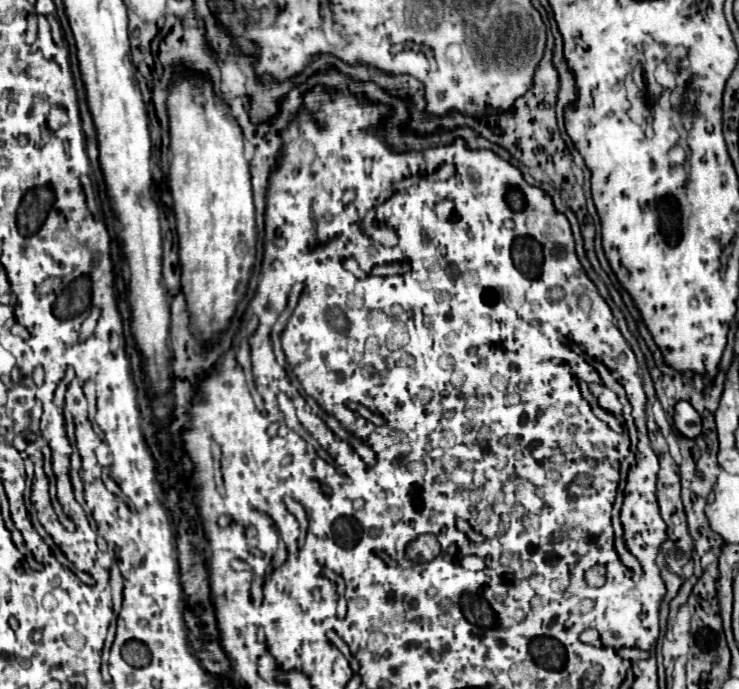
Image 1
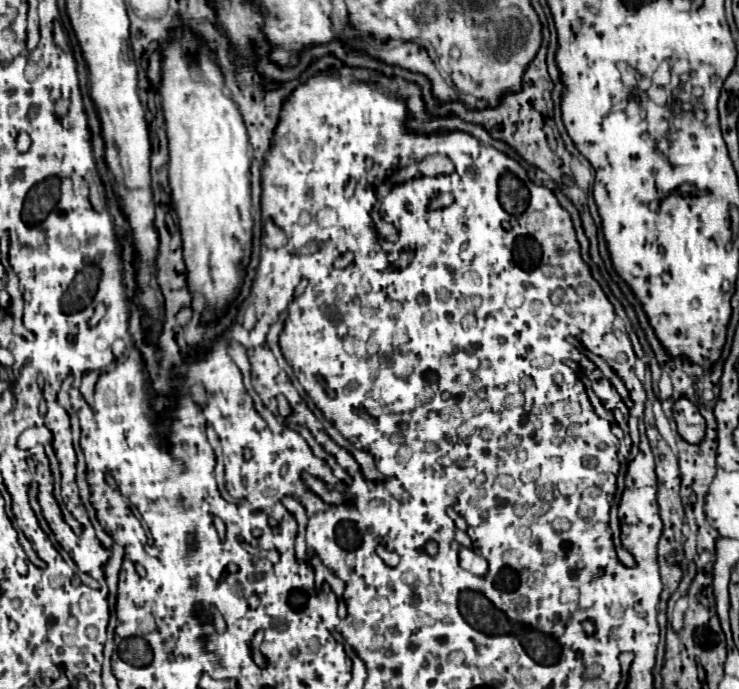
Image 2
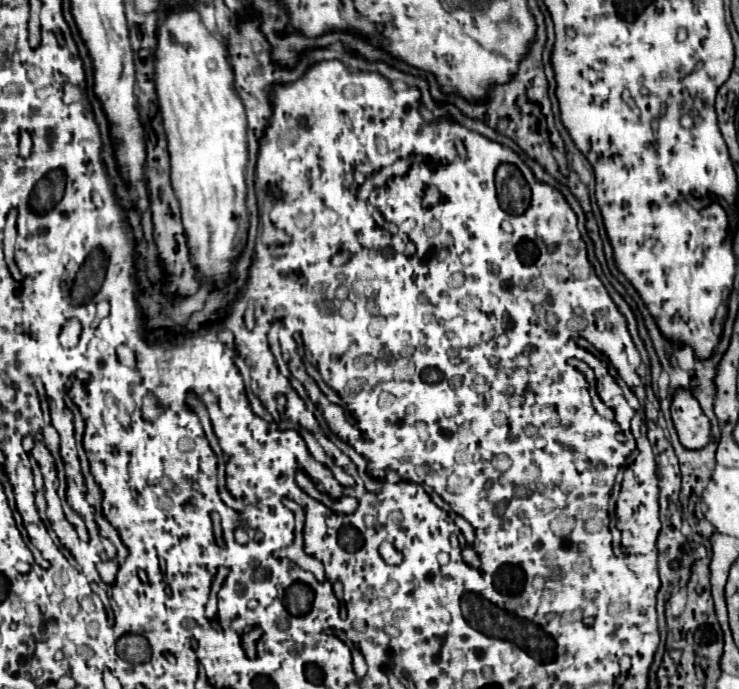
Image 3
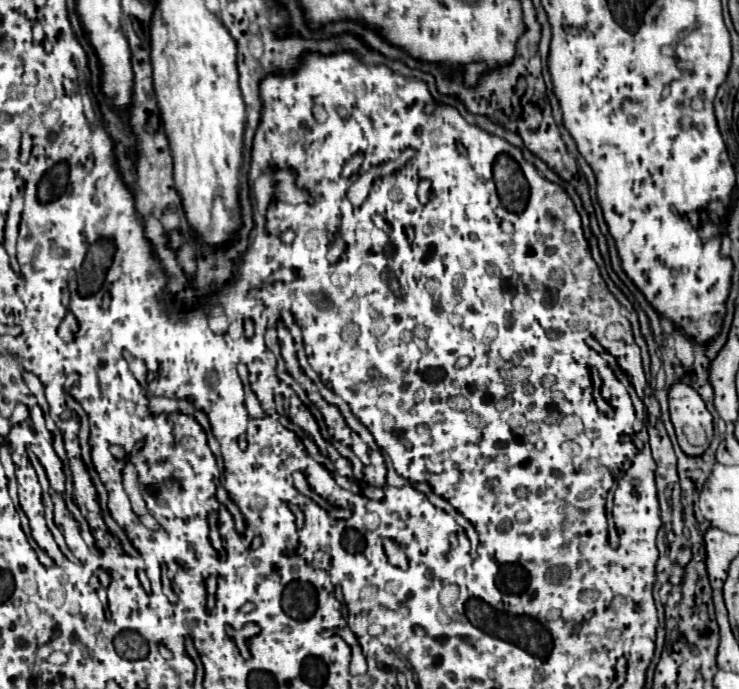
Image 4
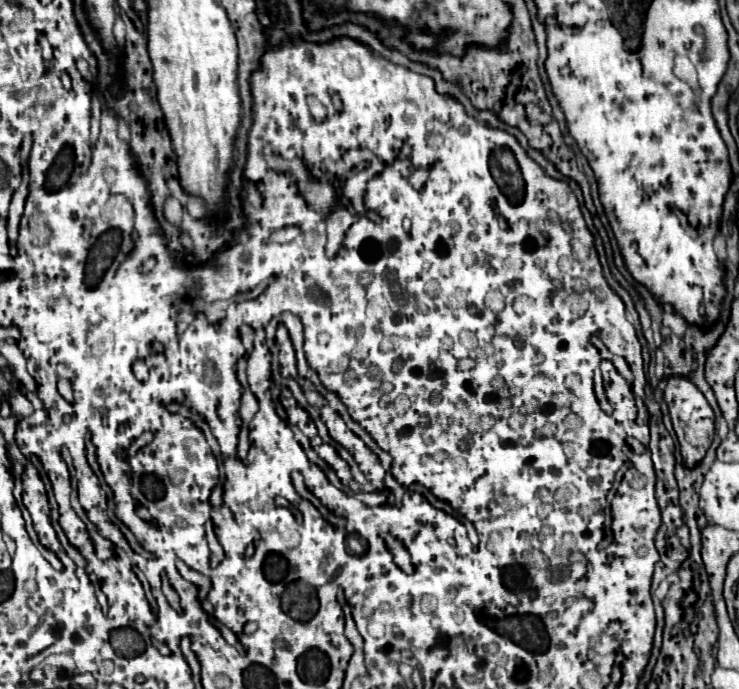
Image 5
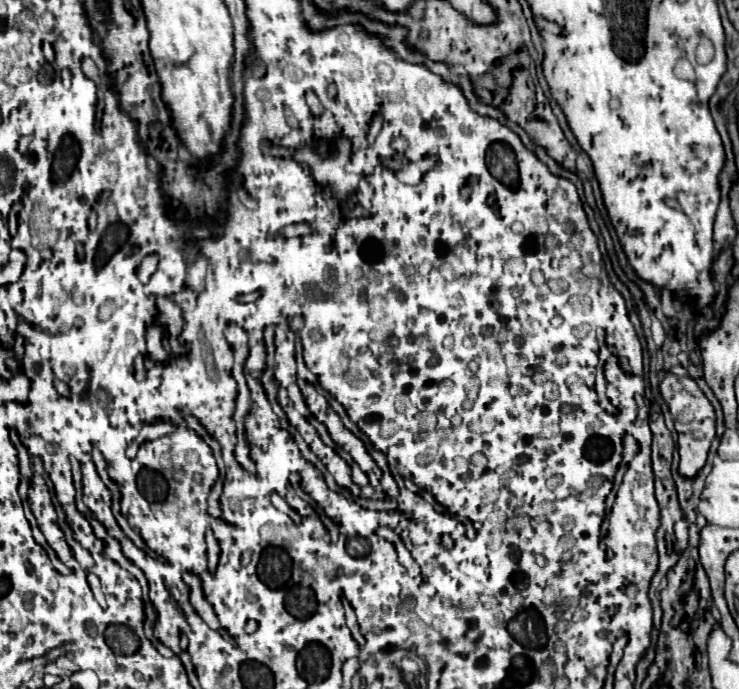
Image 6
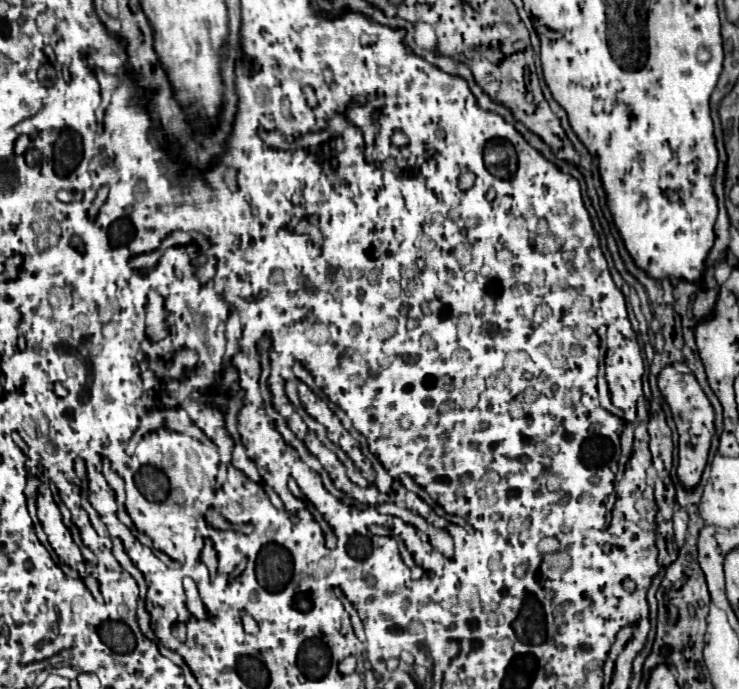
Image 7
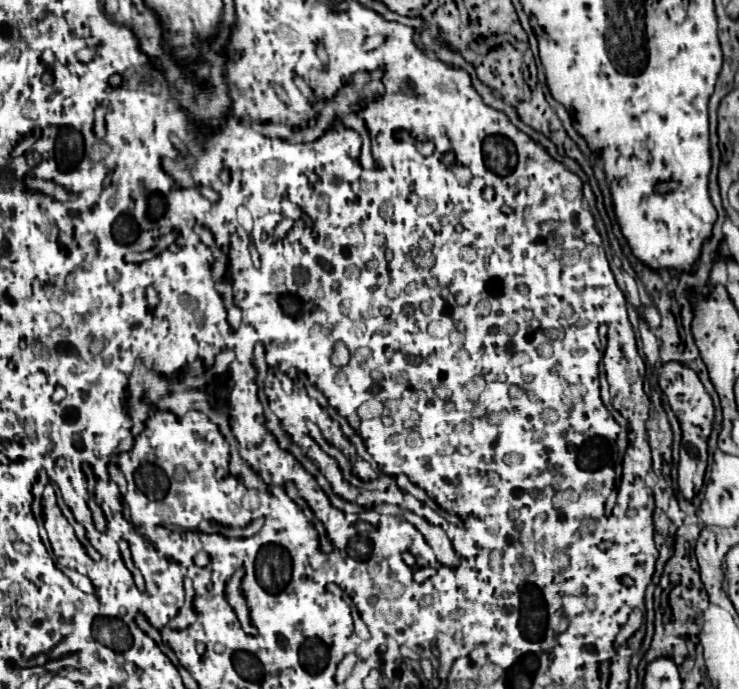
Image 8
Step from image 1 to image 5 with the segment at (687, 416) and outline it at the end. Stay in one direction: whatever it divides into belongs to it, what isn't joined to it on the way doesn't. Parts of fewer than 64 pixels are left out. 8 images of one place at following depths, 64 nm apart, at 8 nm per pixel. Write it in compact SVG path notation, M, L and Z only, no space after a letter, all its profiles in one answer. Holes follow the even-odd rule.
M674 376L674 378L670 378L666 382L664 400L670 406L670 418L672 418L672 424L674 424L674 432L677 436L682 458L688 466L694 466L694 464L698 464L704 458L706 450L712 444L712 436L714 436L714 412L708 406L704 394L690 380L686 380L682 376Z

